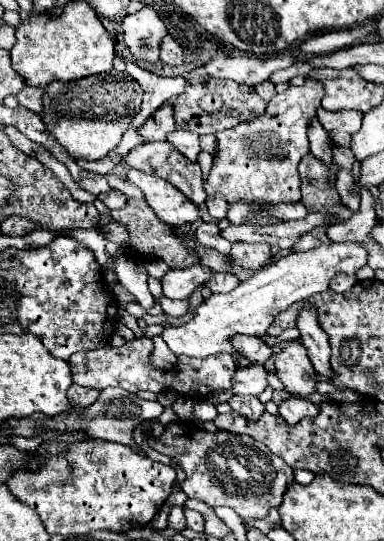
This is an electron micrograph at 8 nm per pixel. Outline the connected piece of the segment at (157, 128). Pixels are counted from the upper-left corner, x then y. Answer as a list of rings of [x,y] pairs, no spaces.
[[[166,103],[162,105],[136,133],[144,137],[146,143],[150,141],[166,141],[166,135],[170,131],[176,131],[176,123],[174,123],[174,113],[172,113],[172,105]]]

